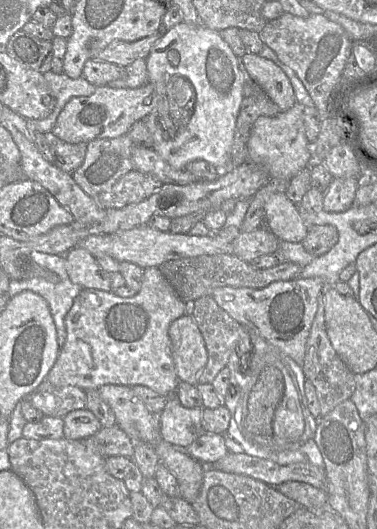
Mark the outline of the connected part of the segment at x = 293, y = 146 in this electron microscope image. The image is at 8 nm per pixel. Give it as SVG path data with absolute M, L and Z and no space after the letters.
M296 103L277 116L260 116L255 121L248 141L249 161L263 165L270 178L291 180L303 170L312 155L312 145L305 135L302 104Z

